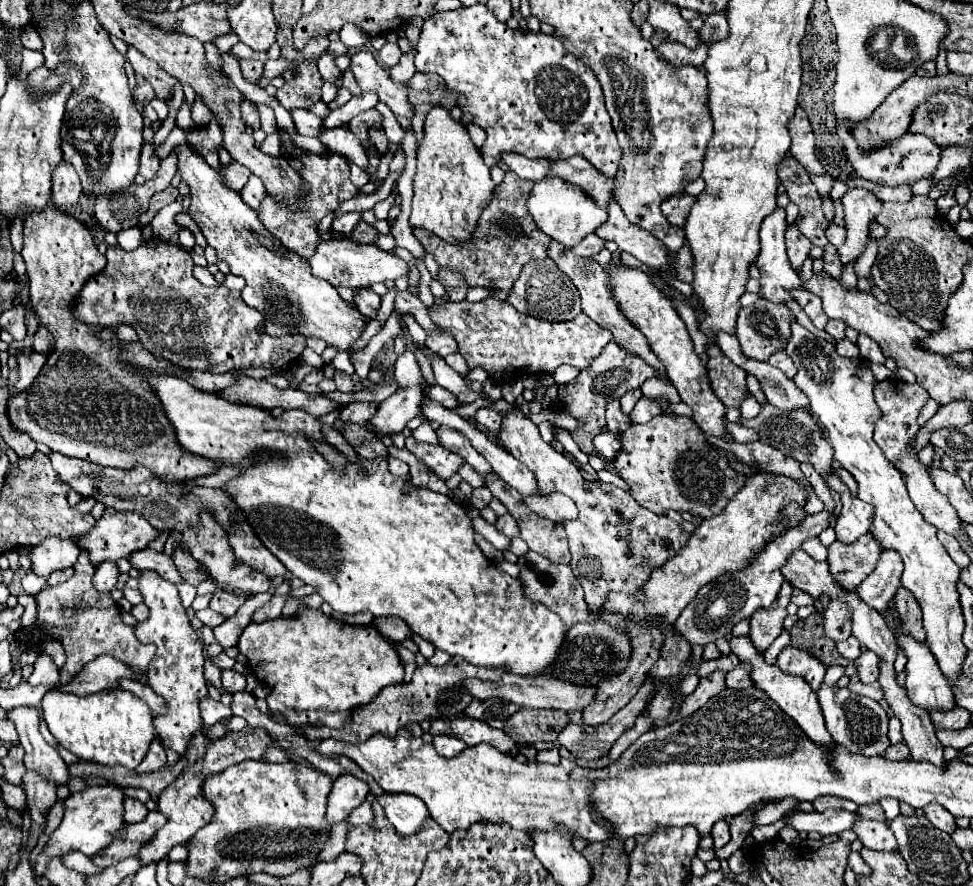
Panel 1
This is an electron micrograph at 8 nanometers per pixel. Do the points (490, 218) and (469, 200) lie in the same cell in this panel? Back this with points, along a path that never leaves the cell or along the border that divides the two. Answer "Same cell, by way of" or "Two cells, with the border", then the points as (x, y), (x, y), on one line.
Two cells, with the border (457, 242), (469, 241), (477, 227), (481, 212), (485, 209), (486, 203), (489, 203), (493, 197), (493, 190), (496, 186)

